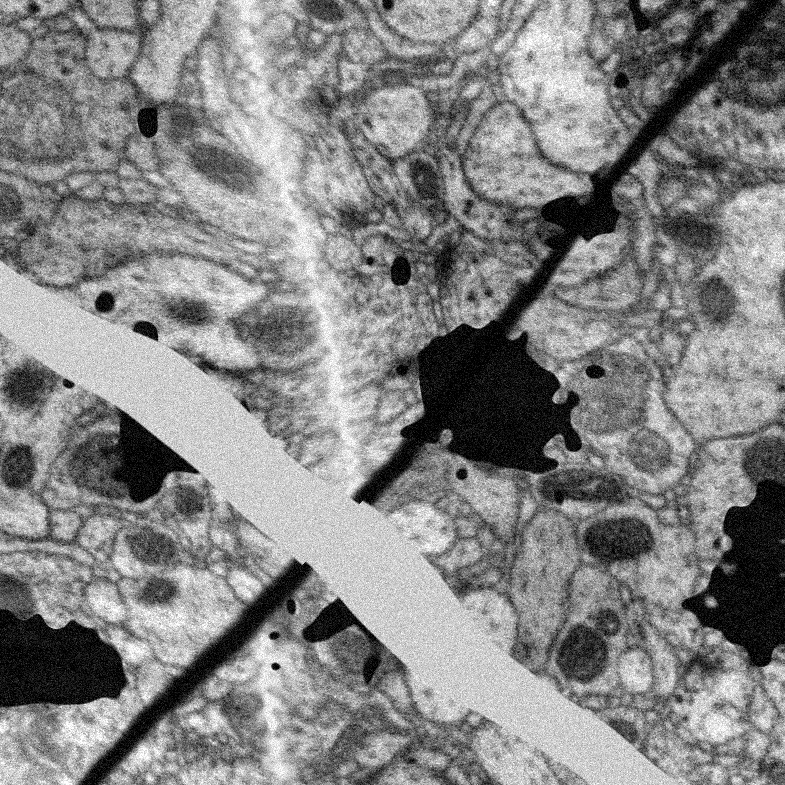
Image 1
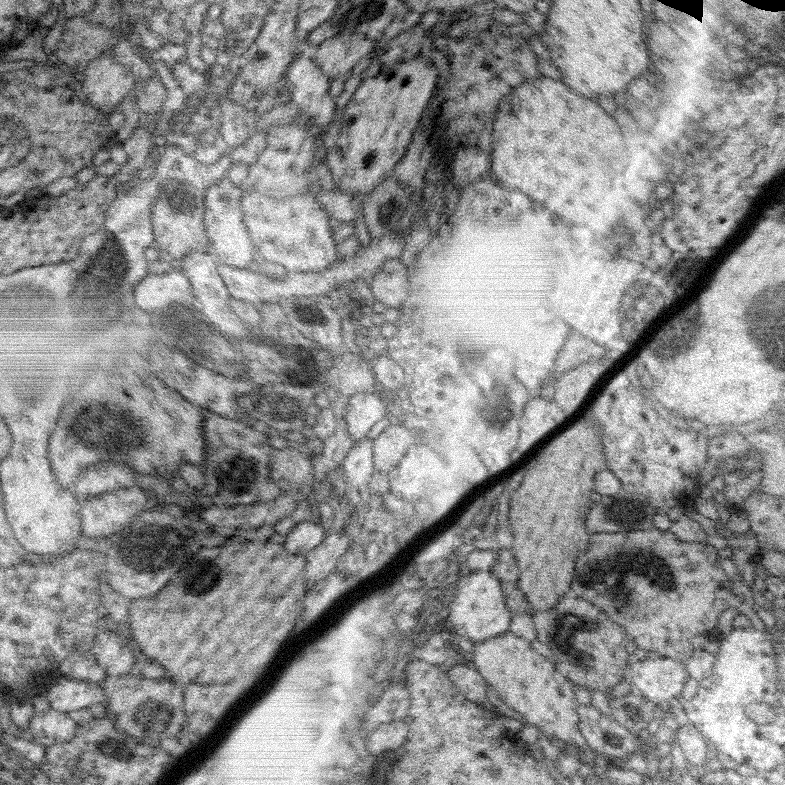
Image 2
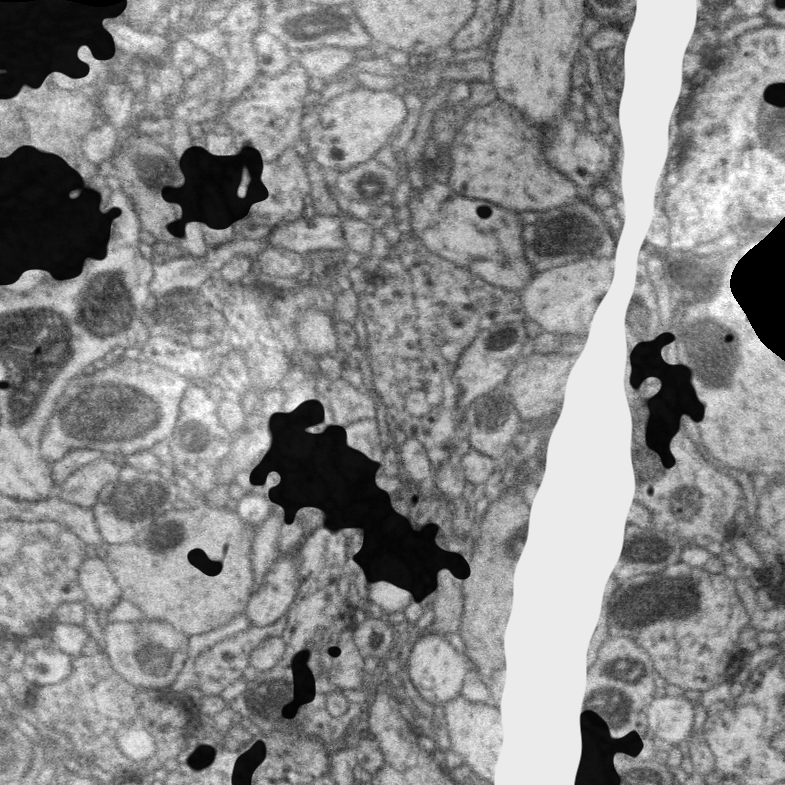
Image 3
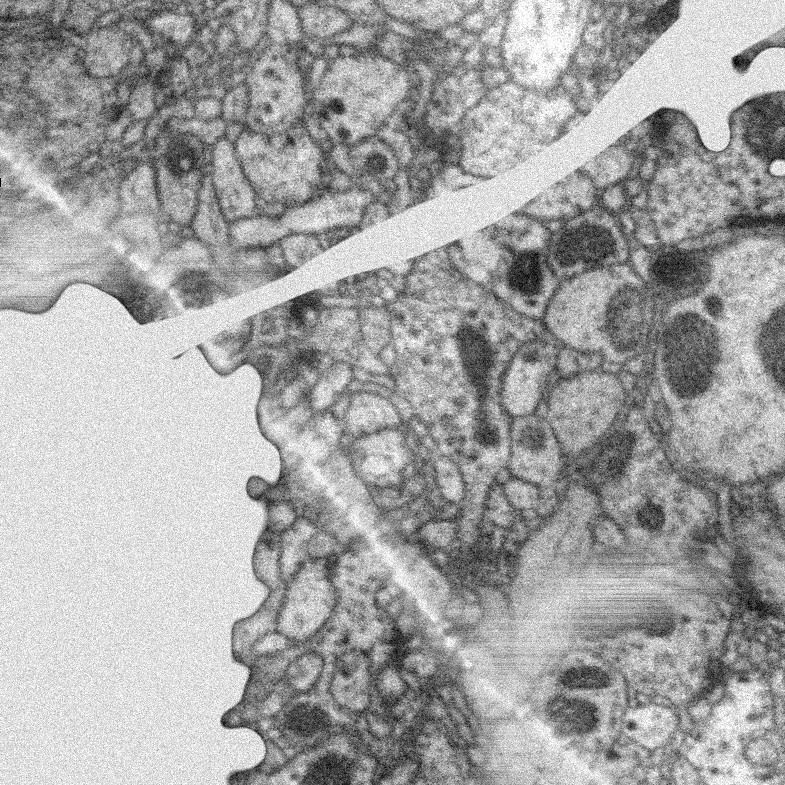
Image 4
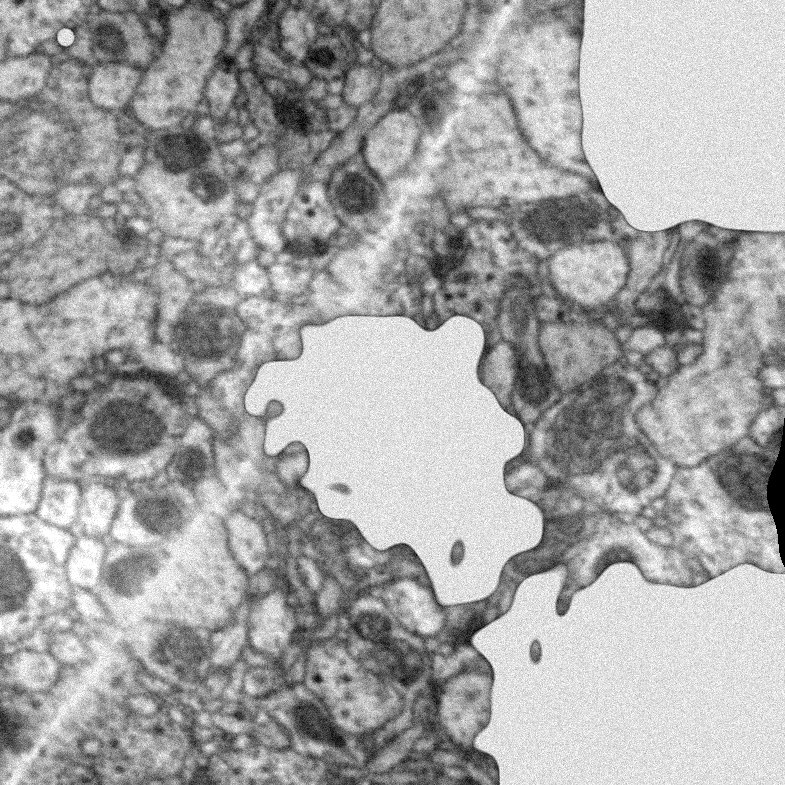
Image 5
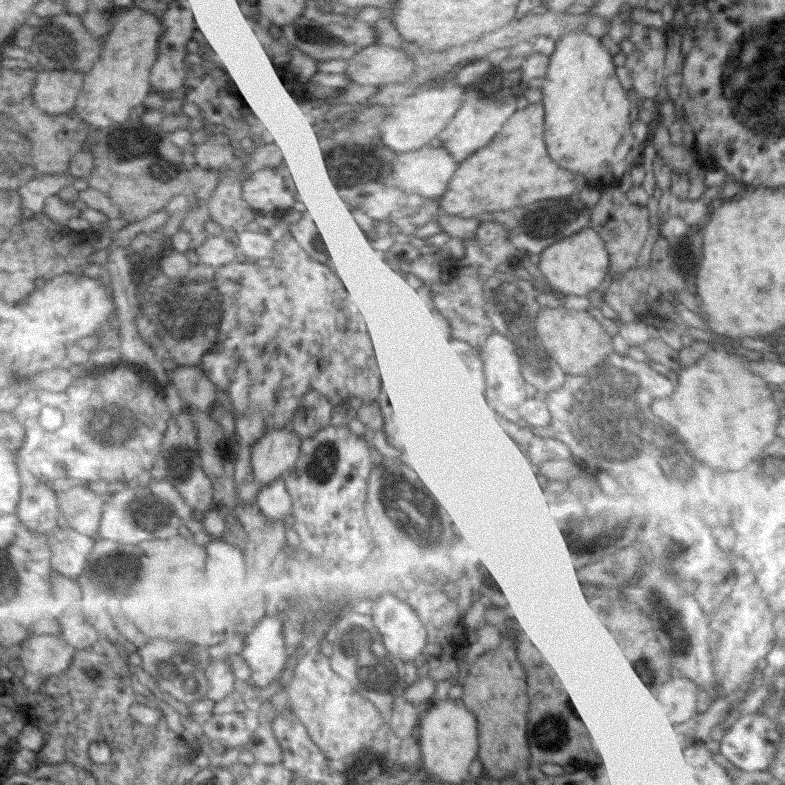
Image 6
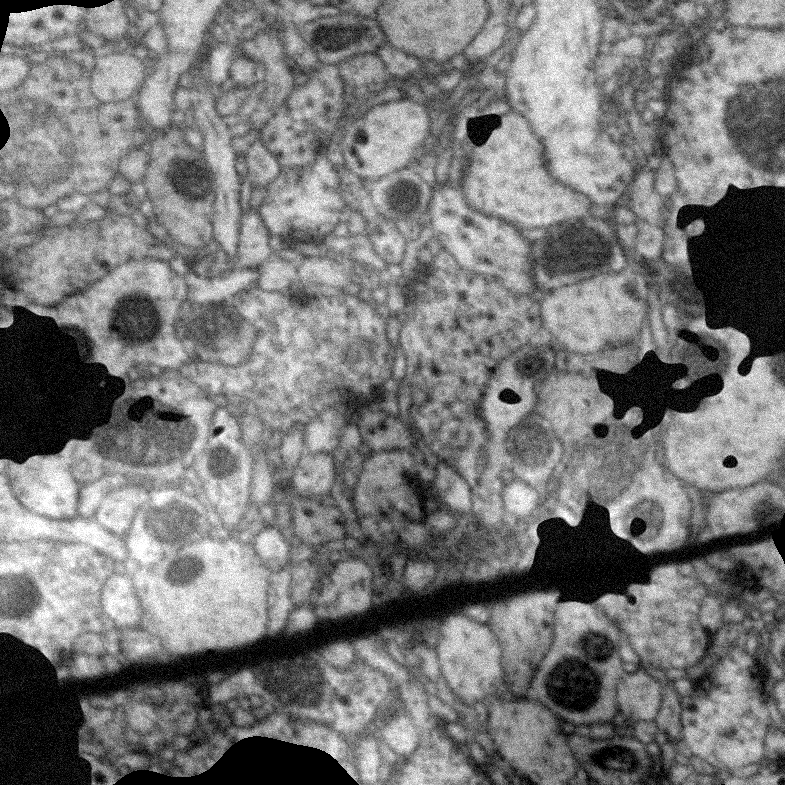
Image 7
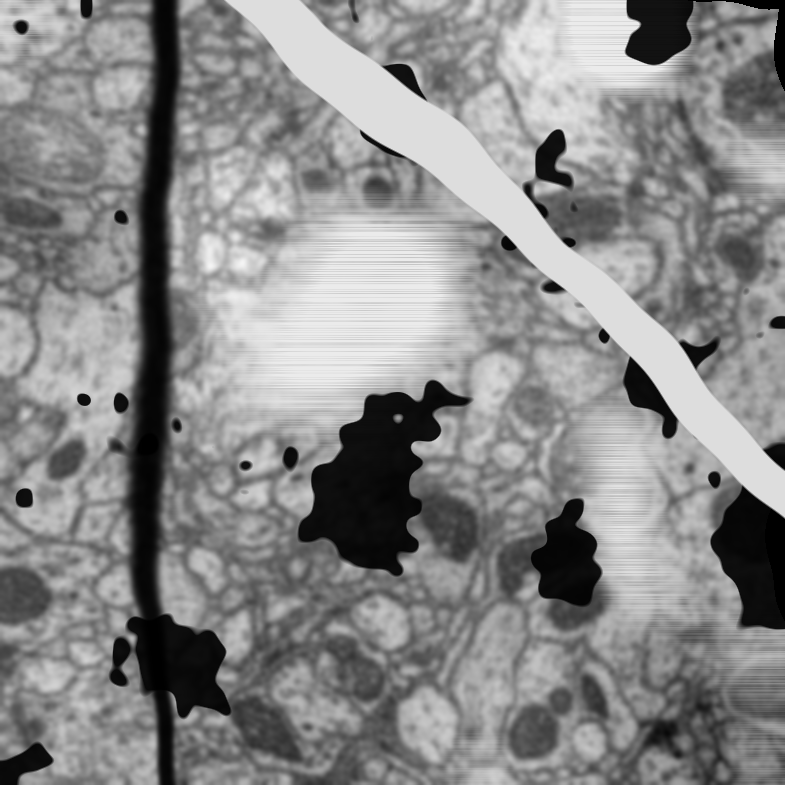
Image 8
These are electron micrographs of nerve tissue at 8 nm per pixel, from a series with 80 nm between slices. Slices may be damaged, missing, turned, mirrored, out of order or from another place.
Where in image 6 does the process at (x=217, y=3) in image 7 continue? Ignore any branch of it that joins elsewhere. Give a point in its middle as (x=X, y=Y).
(x=119, y=82)

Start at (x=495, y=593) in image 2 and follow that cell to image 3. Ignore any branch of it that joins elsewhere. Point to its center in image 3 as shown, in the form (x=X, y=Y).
(x=438, y=673)

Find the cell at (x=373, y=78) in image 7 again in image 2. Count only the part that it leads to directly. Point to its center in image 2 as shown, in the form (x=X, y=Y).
(x=343, y=55)

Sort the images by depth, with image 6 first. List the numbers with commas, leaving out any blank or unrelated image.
6, 5, 8, 1, 7, 3, 4, 2

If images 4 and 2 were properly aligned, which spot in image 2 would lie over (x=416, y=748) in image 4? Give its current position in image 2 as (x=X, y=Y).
(x=397, y=686)

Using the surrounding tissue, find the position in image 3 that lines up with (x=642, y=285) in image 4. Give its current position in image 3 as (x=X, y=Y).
(x=655, y=288)

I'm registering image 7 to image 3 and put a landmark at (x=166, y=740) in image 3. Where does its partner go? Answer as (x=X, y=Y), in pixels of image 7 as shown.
(x=174, y=713)

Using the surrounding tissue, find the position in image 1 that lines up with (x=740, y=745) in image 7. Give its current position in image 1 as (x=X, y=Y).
(x=728, y=721)

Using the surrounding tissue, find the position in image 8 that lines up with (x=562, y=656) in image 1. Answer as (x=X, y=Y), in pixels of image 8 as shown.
(x=509, y=735)

